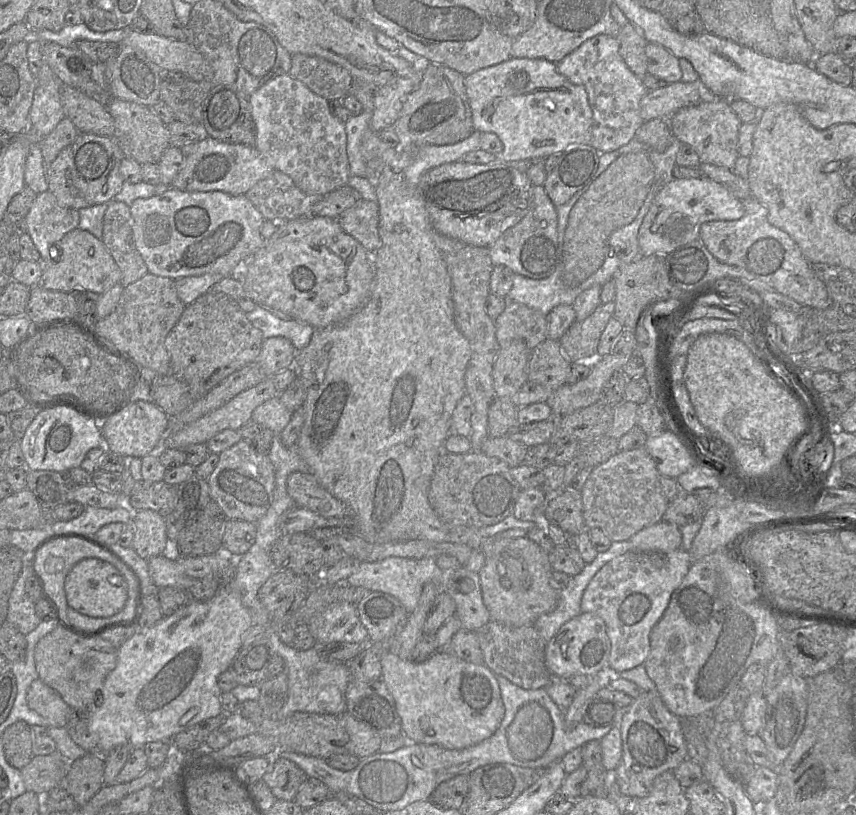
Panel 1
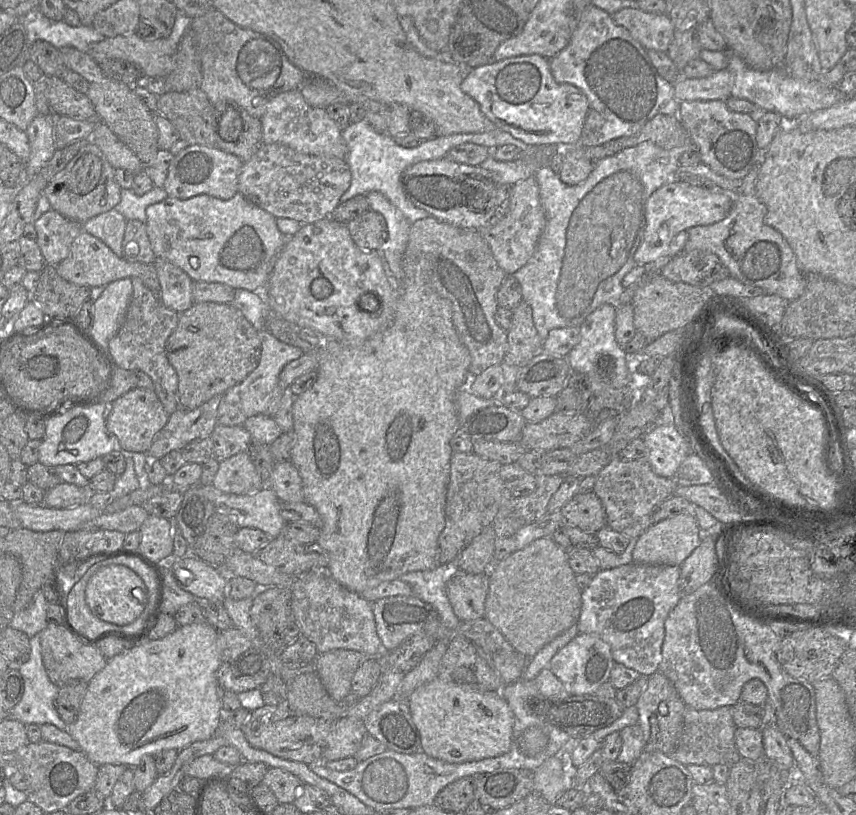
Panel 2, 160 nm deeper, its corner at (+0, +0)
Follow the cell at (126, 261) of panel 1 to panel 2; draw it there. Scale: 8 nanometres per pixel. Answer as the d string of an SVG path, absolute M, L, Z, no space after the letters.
M127 220L122 242L123 258L131 262L153 264L152 250L145 224L139 220Z

